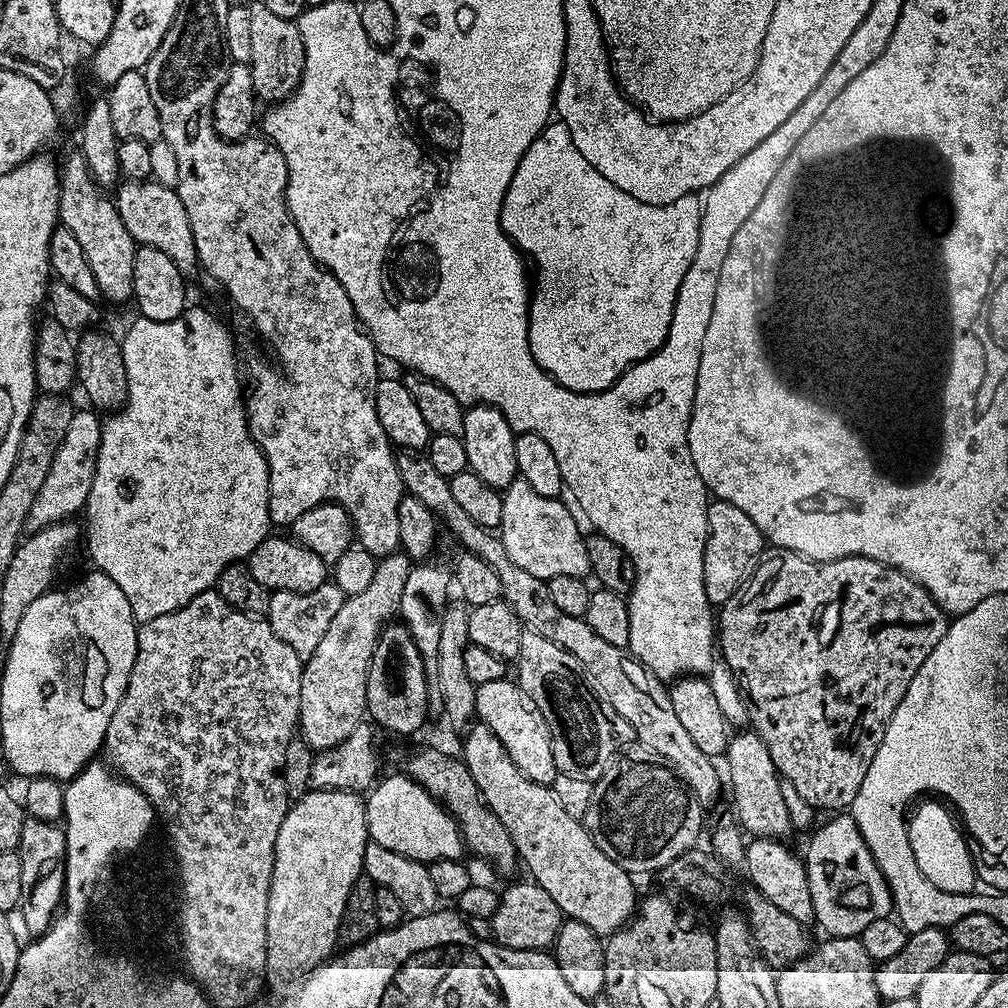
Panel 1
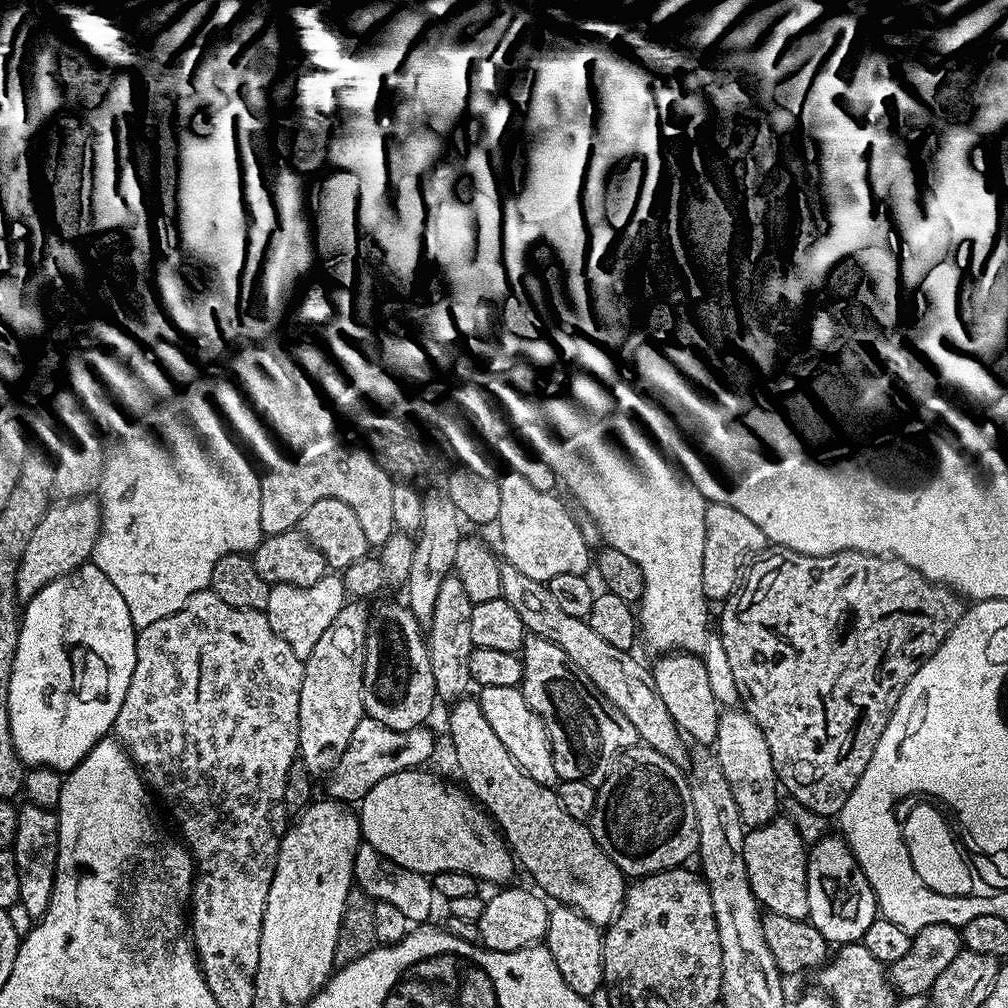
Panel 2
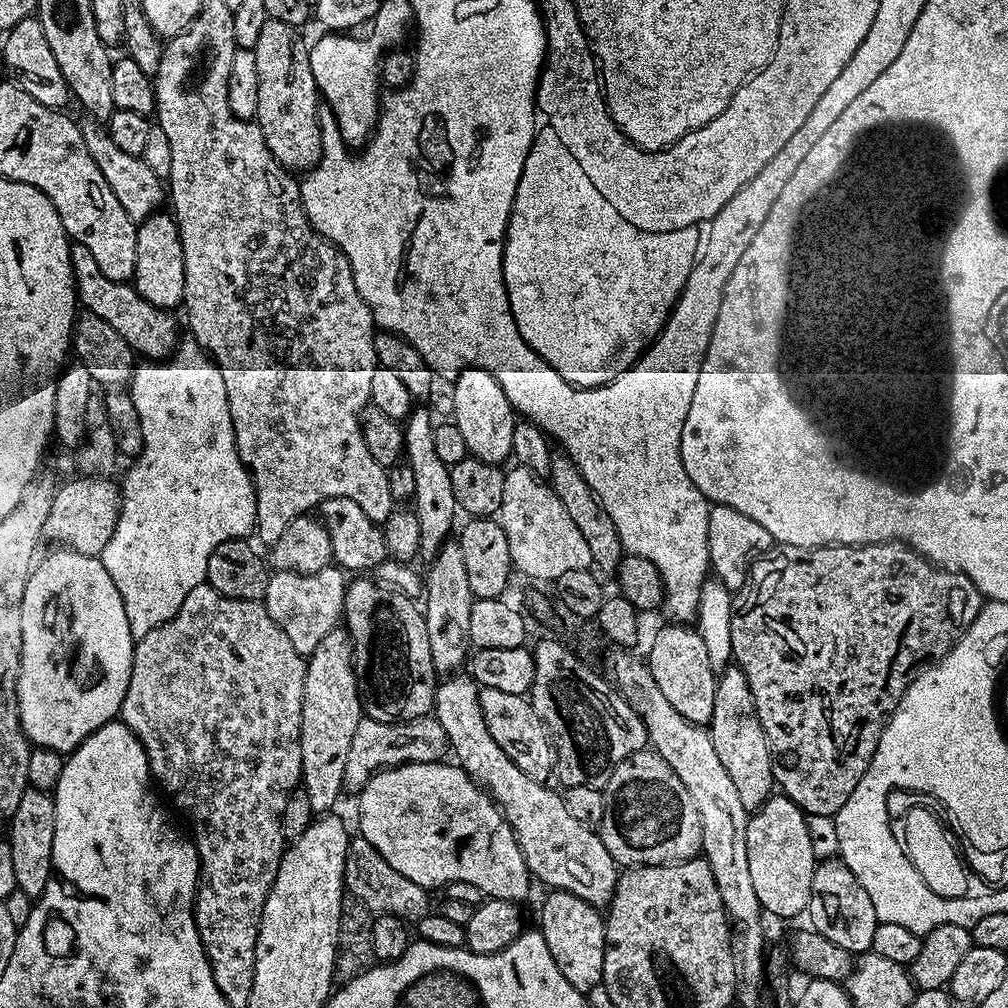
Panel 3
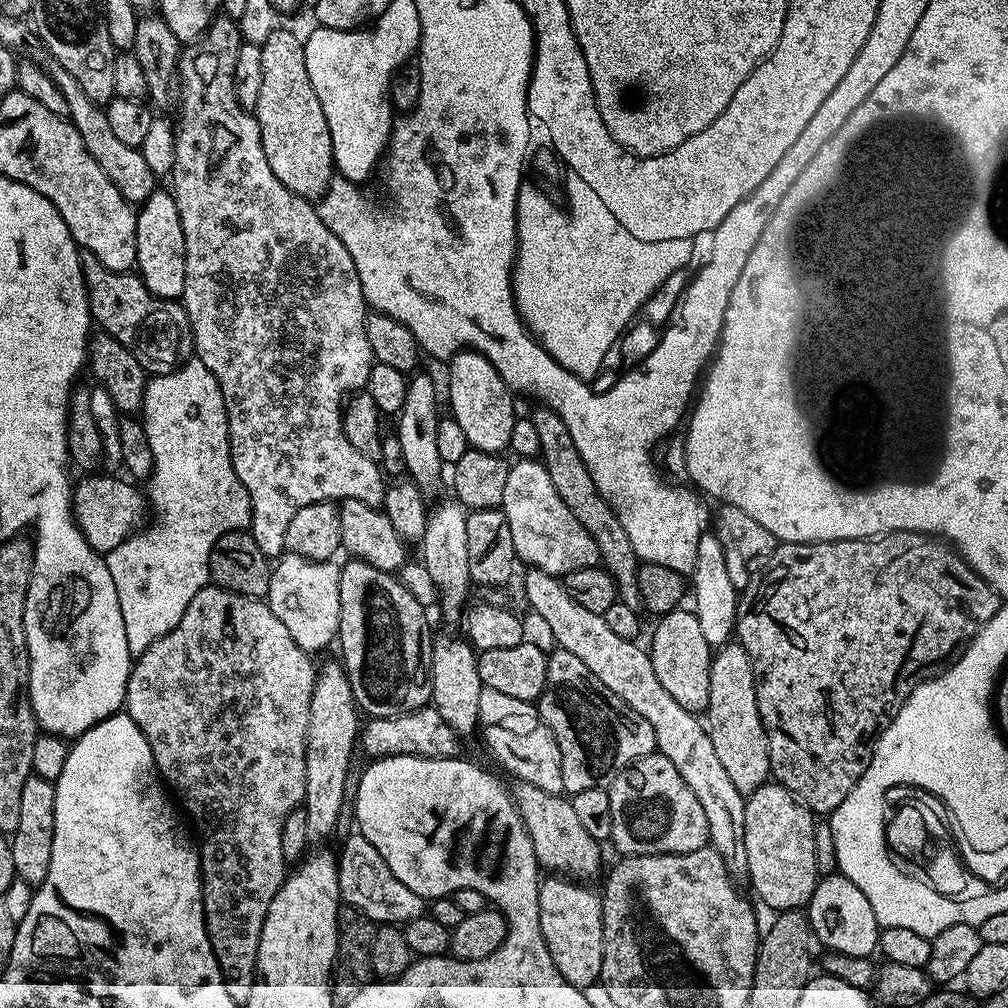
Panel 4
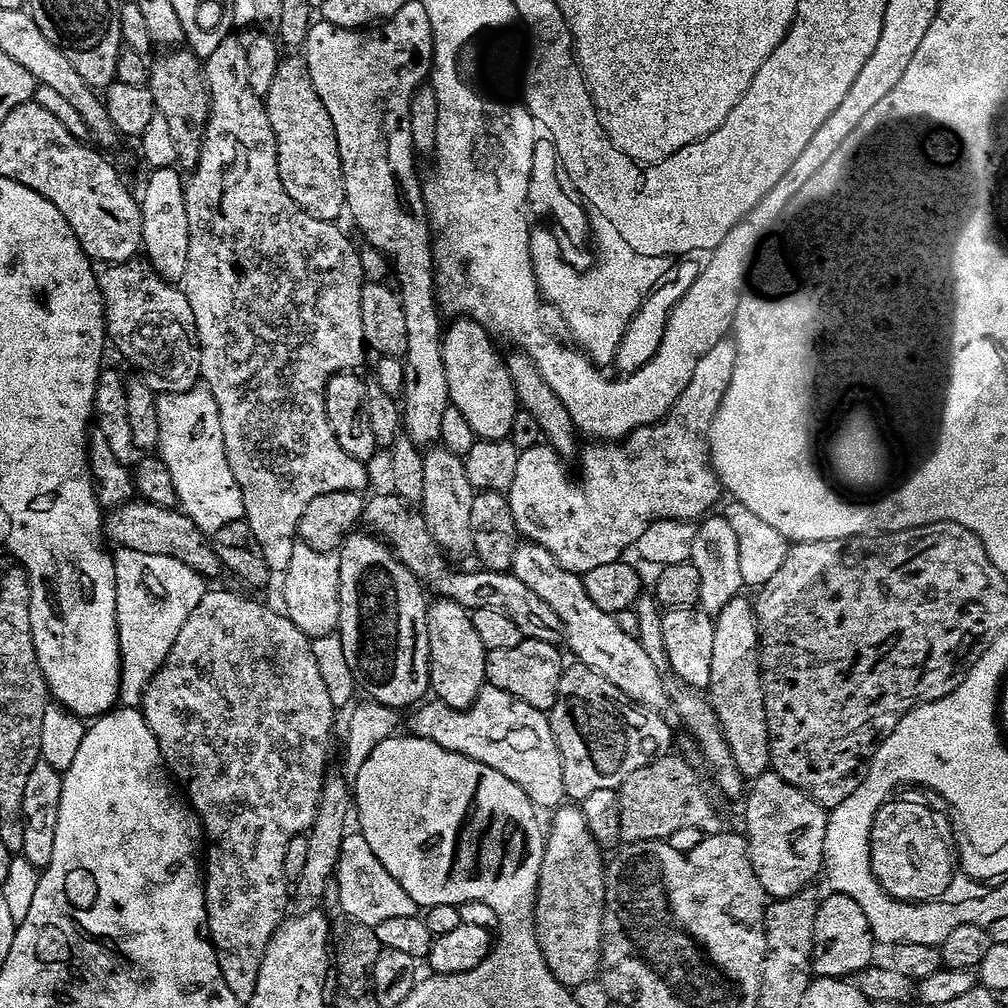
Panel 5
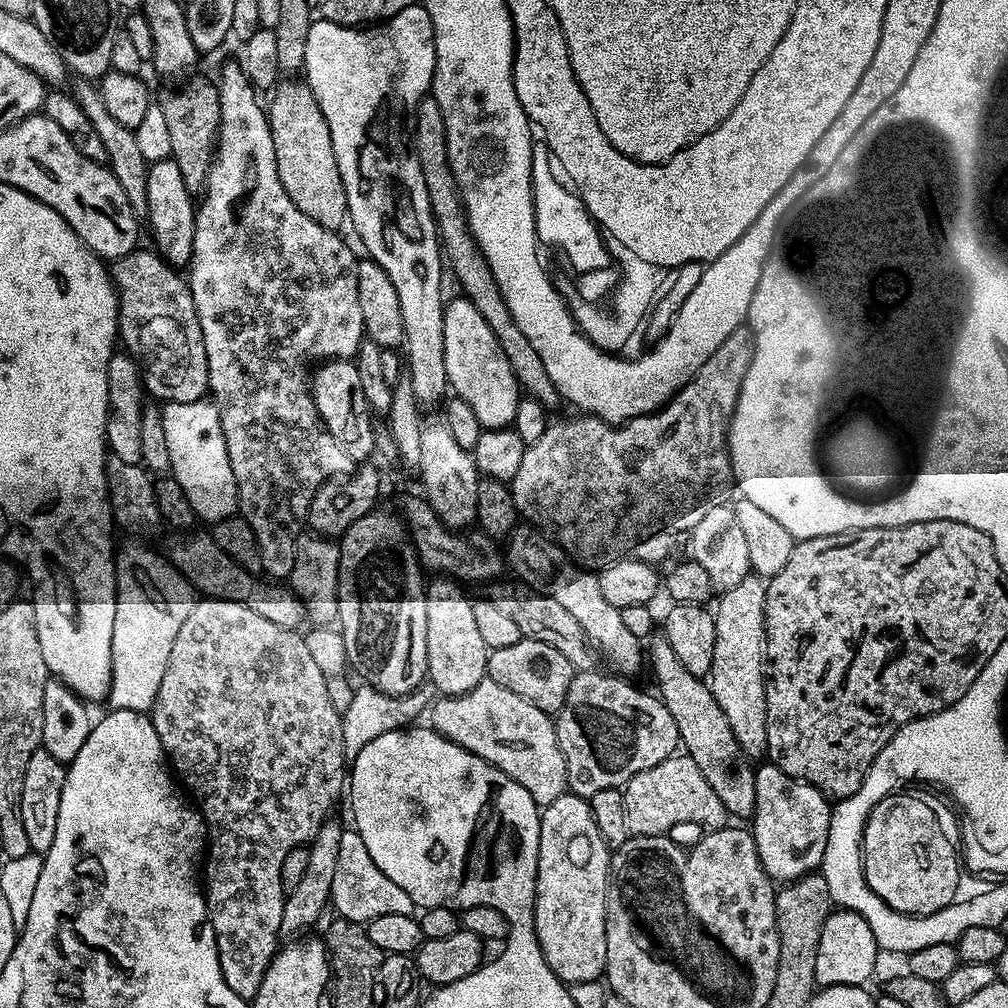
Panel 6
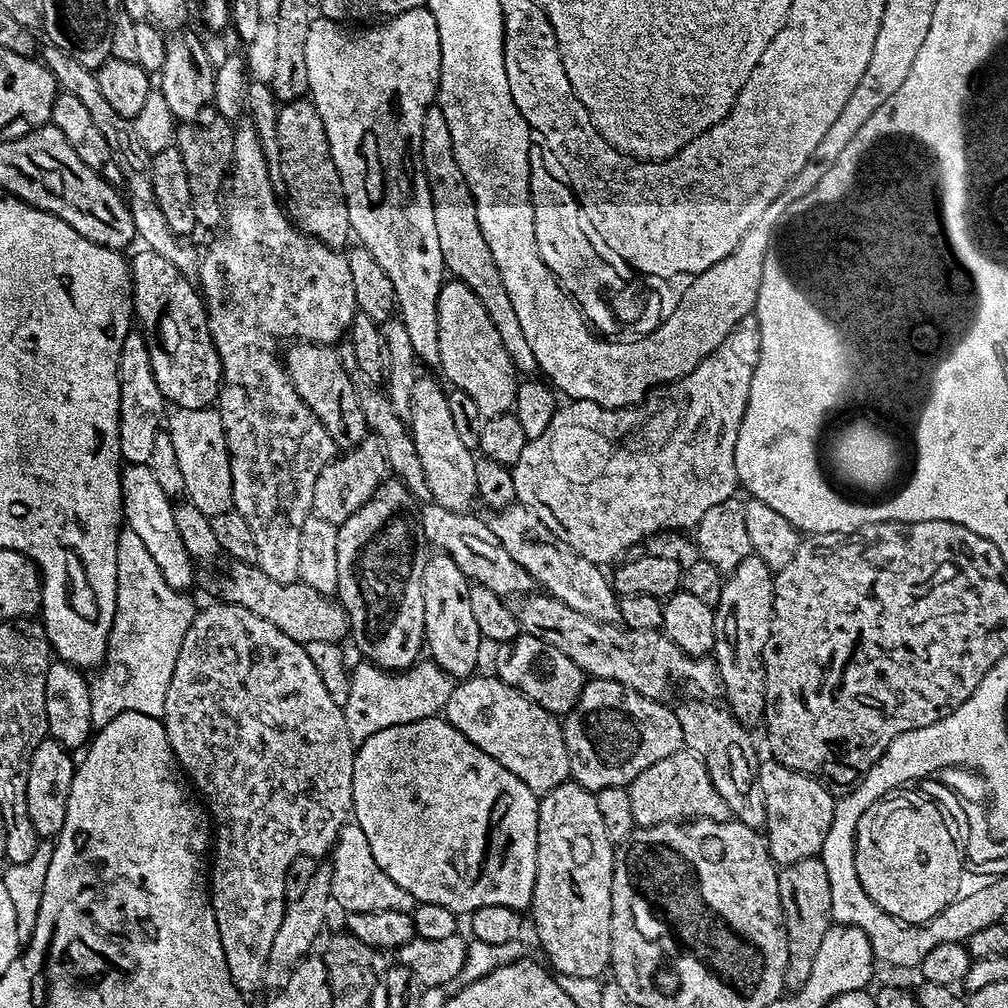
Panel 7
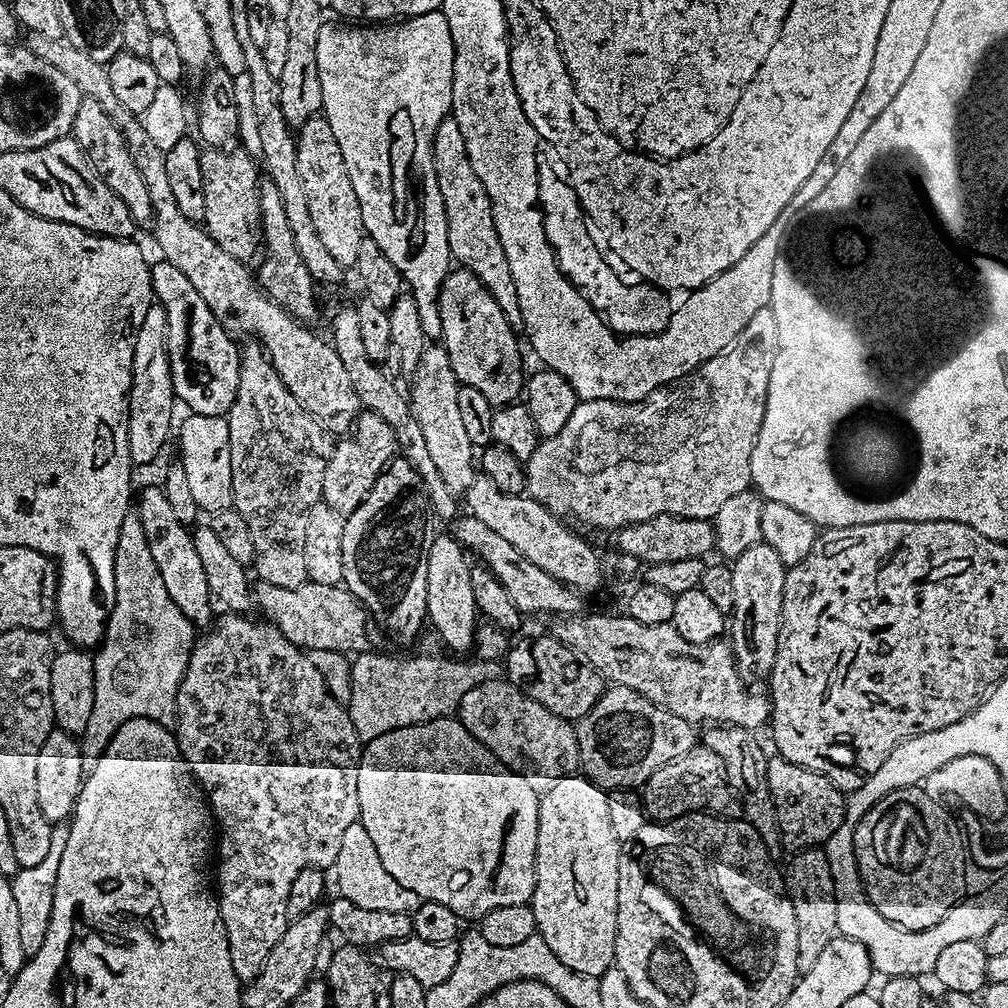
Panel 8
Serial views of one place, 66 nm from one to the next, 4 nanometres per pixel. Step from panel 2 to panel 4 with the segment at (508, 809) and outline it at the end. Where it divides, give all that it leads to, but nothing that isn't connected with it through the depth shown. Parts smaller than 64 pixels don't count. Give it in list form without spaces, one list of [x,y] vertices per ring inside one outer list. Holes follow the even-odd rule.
[[[444,636],[435,641],[432,645],[432,698],[431,707],[438,710],[438,714],[442,714],[442,718],[454,731],[457,737],[464,738],[477,731],[480,722],[480,703],[482,702],[482,690],[484,684],[478,678],[478,655],[475,648],[467,639],[456,636]],[[517,783],[510,795],[516,802],[520,812],[520,820],[526,826],[532,849],[536,855],[537,865],[541,869],[549,868],[549,873],[556,874],[559,869],[572,878],[581,878],[592,882],[600,872],[601,841],[590,838],[582,822],[578,822],[578,814],[574,814],[571,799],[553,792],[538,790],[536,786]],[[564,799],[564,800],[563,800]],[[582,876],[582,877],[580,877]]]

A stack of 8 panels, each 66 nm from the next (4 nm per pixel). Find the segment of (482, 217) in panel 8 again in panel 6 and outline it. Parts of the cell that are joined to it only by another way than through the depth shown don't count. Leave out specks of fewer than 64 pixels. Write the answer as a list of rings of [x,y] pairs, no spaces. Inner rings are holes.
[[[430,94],[420,100],[416,108],[415,126],[413,128],[413,144],[415,154],[418,155],[419,165],[422,166],[423,181],[426,182],[426,190],[430,198],[432,216],[436,220],[437,235],[440,237],[442,252],[448,264],[460,284],[465,299],[470,300],[478,307],[482,318],[487,320],[487,325],[493,330],[502,346],[502,352],[506,354],[507,362],[514,371],[515,378],[521,389],[536,401],[542,402],[549,412],[555,411],[555,407],[562,402],[562,397],[553,379],[546,371],[537,350],[531,345],[514,322],[509,307],[502,298],[500,285],[495,282],[492,268],[485,260],[477,246],[476,237],[469,230],[467,213],[464,210],[463,200],[456,185],[456,179],[450,170],[448,151],[446,150],[445,116],[441,112],[440,101]]]

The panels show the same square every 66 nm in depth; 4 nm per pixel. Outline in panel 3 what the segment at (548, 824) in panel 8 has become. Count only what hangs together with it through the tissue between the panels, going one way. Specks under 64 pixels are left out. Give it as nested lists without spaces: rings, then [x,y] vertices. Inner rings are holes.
[[[555,890],[547,893],[544,905],[540,908],[538,931],[550,946],[552,964],[558,966],[560,978],[578,994],[587,994],[604,983],[604,922],[601,909],[582,902],[569,892]]]

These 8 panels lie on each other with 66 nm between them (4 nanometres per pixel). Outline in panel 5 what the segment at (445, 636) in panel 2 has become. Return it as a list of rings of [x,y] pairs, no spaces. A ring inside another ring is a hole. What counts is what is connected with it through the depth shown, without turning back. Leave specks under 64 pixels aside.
[[[432,446],[424,452],[422,498],[419,507],[434,542],[440,547],[441,552],[449,557],[469,555],[472,552],[470,502],[473,495],[474,490],[470,486],[470,478],[466,478],[461,457],[442,446]]]

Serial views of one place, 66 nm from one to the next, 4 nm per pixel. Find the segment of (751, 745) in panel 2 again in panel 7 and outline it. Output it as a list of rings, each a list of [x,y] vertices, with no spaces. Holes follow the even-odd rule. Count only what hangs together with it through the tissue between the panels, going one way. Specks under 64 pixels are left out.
[[[755,554],[748,555],[741,564],[734,569],[724,581],[724,589],[720,595],[720,600],[714,606],[716,613],[716,647],[714,649],[714,659],[716,661],[716,670],[718,673],[718,684],[722,689],[724,687],[724,696],[726,707],[741,724],[745,726],[759,725],[764,719],[764,653],[769,647],[772,638],[772,582],[774,579],[773,569],[766,566],[766,562],[762,562],[762,558],[758,558]]]

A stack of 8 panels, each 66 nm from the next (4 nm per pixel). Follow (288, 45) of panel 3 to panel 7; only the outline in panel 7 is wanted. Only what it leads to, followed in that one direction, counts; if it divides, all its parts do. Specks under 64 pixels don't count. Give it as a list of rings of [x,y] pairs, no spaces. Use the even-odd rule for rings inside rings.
[[[292,98],[289,104],[281,103],[277,114],[282,188],[288,191],[288,196],[296,207],[295,223],[309,236],[340,250],[349,243],[348,236],[350,240],[353,235],[348,203],[344,201],[342,178],[338,174],[338,166],[326,138],[326,126],[316,105],[308,98],[296,99],[300,98]]]

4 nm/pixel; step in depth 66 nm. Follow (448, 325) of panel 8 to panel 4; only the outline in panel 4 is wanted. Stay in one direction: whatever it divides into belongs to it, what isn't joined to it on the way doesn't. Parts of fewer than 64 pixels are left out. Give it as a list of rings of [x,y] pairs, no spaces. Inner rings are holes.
[[[461,350],[452,357],[447,365],[448,376],[448,404],[452,407],[451,419],[462,426],[469,445],[483,452],[503,453],[510,442],[510,430],[514,430],[514,422],[518,419],[516,404],[512,401],[513,389],[500,377],[500,371],[485,356],[475,350]]]

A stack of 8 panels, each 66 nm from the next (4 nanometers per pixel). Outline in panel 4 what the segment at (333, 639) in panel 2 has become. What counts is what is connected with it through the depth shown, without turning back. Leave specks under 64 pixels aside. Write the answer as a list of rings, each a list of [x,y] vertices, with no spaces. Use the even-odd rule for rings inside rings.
[[[339,663],[319,669],[310,706],[310,726],[306,746],[306,794],[302,805],[308,823],[309,837],[328,836],[340,820],[344,808],[344,795],[349,795],[348,767],[352,764],[352,751],[358,748],[358,709],[352,697],[350,682]]]

